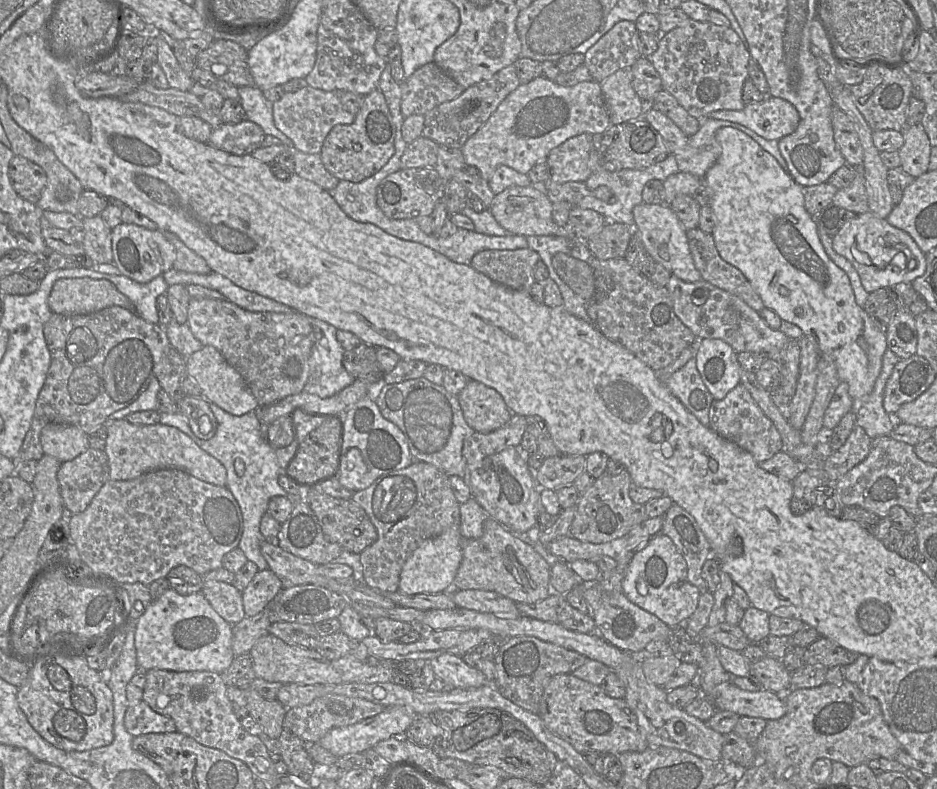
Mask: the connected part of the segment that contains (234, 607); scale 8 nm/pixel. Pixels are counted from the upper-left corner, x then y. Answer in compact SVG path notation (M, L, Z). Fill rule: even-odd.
M213 580L203 581L201 591L215 612L230 625L244 619L242 592L232 584Z

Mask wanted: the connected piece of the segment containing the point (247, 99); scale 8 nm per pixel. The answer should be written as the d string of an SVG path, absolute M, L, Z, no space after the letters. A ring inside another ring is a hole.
M256 86L237 87L239 100L246 114L246 120L259 125L266 135L278 138L287 147L293 147L292 141L286 137L273 120L273 103Z

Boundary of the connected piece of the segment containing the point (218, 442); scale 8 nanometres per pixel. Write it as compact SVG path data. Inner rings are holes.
M208 401L208 406L214 414L218 427L215 435L203 440L198 438L191 430L188 419L180 411L173 414L160 414L160 424L178 428L188 435L201 449L220 461L227 471L226 488L230 490L237 501L243 519L243 532L238 548L244 553L247 560L253 562L258 571L268 569L268 564L261 554L261 544L264 538L260 532L260 522L267 511L269 501L276 496L285 496L292 502L301 496L286 493L278 483L279 476L284 473L279 467L276 449L270 445L265 437L256 412L251 411L241 416L232 415L216 404ZM240 459L244 463L243 476L236 473L234 463Z

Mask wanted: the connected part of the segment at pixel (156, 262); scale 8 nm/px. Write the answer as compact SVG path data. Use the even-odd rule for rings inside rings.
M124 222L112 229L113 263L122 275L143 284L173 268L176 259L175 249L162 231L164 230L149 230Z

